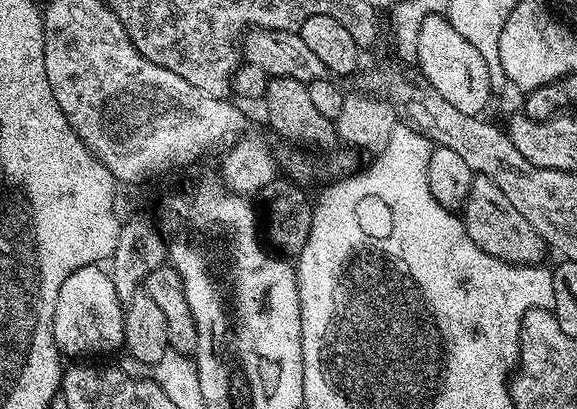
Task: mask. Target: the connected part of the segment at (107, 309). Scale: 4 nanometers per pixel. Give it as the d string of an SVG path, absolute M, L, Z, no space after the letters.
M93 265L91 267L80 267L78 270L70 273L70 277L66 277L66 281L62 281L62 289L58 289L58 301L54 309L54 317L52 318L52 332L54 333L54 341L56 347L60 350L61 356L68 357L68 355L76 355L72 357L84 357L87 351L96 351L99 347L120 347L124 341L124 308L125 304L122 302L120 295L115 291L114 281L109 272L102 269L103 266Z

